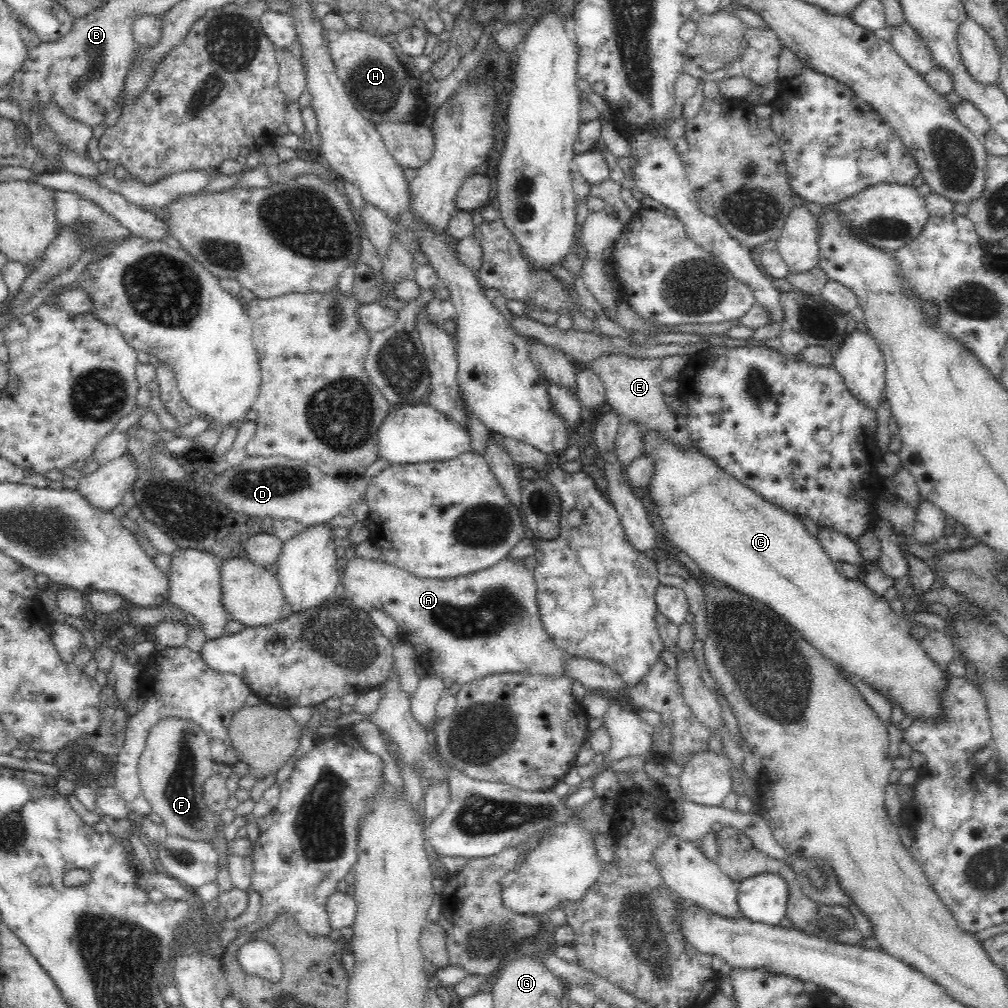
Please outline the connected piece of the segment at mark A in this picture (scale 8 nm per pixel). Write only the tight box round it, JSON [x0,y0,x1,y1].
[342,555,568,728]

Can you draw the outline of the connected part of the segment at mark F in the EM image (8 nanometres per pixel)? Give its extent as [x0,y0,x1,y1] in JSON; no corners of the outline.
[138,717,221,844]

